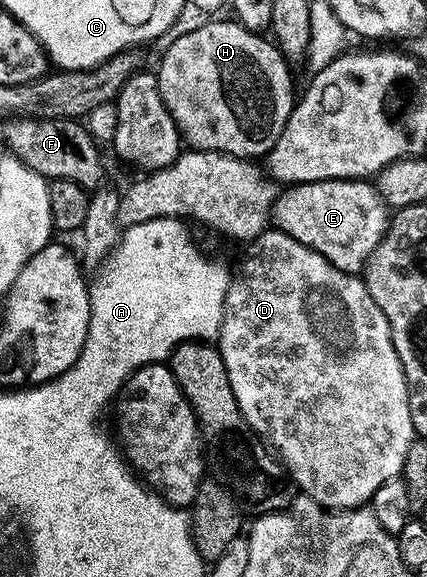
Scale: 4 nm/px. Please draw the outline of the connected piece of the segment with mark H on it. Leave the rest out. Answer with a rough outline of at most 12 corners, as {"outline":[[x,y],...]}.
{"outline":[[234,18],[178,36],[158,89],[191,149],[262,158],[296,103]]}

